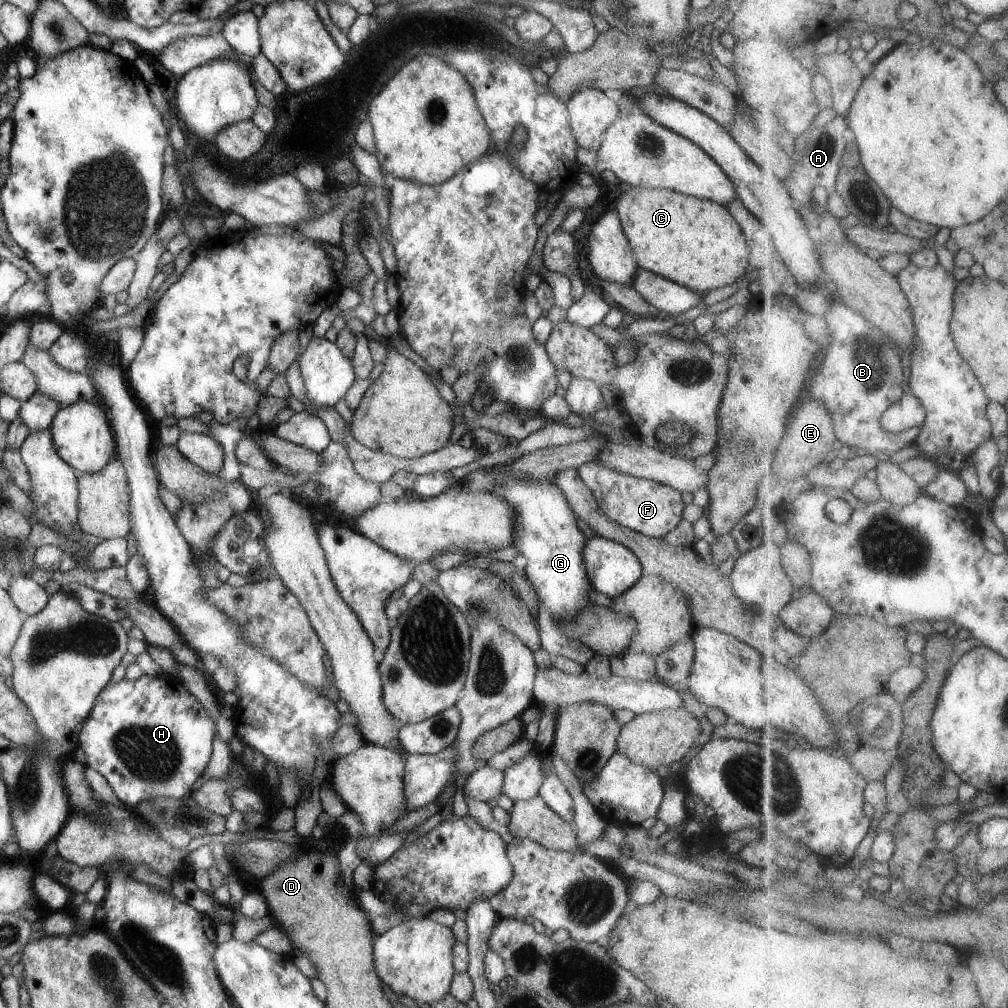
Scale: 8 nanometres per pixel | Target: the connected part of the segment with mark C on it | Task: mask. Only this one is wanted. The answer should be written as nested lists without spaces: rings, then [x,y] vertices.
[[[632,187],[632,190],[618,198],[616,210],[640,269],[649,270],[699,294],[734,283],[744,283],[756,271],[750,263],[749,246],[740,225],[727,207],[720,203],[670,189]]]

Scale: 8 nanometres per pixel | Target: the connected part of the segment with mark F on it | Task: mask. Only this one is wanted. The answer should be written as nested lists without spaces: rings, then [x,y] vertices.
[[[599,461],[584,463],[577,471],[592,491],[602,512],[616,524],[649,537],[662,539],[683,519],[681,514],[685,504],[681,492],[671,486],[616,472]]]

